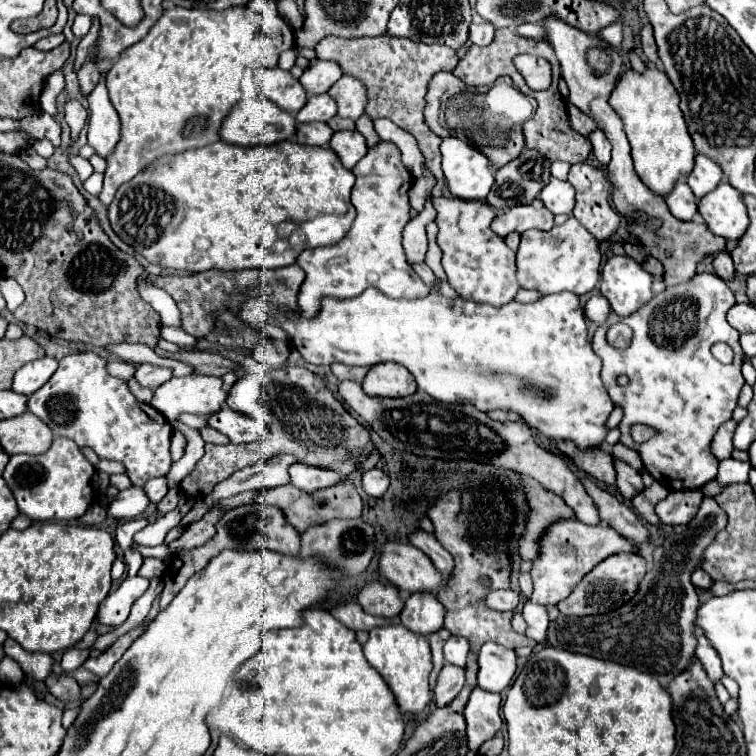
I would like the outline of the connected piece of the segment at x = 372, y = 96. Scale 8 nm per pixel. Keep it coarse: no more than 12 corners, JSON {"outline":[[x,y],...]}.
{"outline":[[400,36],[316,48],[368,88],[366,114],[418,140],[442,196],[440,138],[424,124],[428,82],[458,56]]}

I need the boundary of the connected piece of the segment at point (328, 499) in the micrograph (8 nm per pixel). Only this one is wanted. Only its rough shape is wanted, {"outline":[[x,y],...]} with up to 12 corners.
{"outline":[[350,478],[306,494],[292,484],[260,490],[302,534],[334,518],[360,518]]}

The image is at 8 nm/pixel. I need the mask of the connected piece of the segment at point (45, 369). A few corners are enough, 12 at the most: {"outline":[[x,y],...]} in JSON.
{"outline":[[34,360],[16,372],[12,390],[30,396],[52,378],[58,360]]}

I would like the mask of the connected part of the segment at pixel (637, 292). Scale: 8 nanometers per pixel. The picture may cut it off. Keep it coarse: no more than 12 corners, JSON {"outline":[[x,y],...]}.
{"outline":[[630,256],[602,268],[600,292],[618,316],[652,300],[652,280]]}

